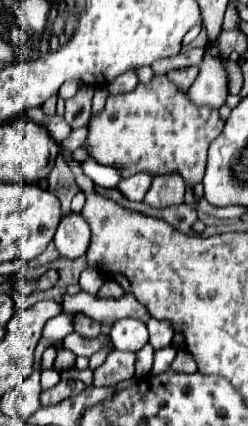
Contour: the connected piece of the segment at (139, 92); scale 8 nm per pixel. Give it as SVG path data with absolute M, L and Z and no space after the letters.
M154 76L152 82L138 84L132 92L108 96L104 110L92 114L86 128L88 136L82 146L90 158L118 168L122 178L138 172L148 172L152 178L178 174L186 186L196 186L204 176L208 146L224 130L224 120L218 110L193 104L166 76Z

